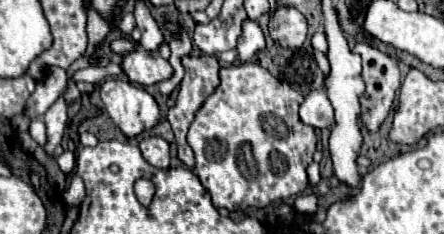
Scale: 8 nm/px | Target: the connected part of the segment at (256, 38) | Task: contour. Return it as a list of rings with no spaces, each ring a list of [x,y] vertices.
[[[246,20],[244,22],[244,34],[238,38],[238,44],[236,44],[238,60],[248,62],[264,46],[266,46],[266,42],[264,42],[264,34],[262,34],[260,26],[256,22],[252,22],[252,20]]]

